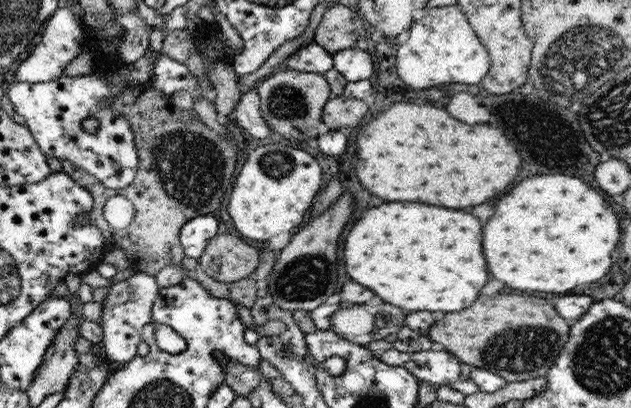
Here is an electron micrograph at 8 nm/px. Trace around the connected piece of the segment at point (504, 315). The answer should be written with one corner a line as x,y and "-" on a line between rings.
482,295
472,307
458,311
458,313
446,313
444,319
436,321
428,331
430,340
442,350
454,354
464,368
461,369
460,380
470,379
470,367
484,367
487,371
494,371
495,375
506,379
508,384
516,381
527,381
545,377
550,367
555,365
556,358
570,333
570,323
556,313
556,309
542,297
530,297
530,295

